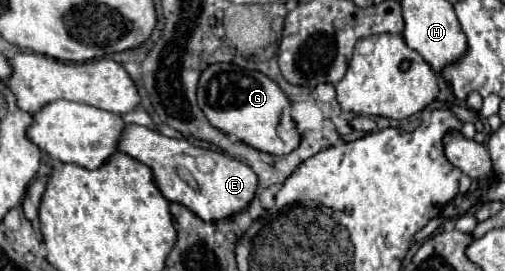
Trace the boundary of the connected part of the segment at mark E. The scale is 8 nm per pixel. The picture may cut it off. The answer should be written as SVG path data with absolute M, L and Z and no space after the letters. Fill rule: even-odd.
M127 125L123 137L119 139L119 151L151 167L161 193L169 201L185 205L189 211L193 211L199 219L207 223L215 223L241 213L249 207L249 203L255 197L257 175L249 165L237 161L235 157L229 157L227 153L195 147L183 137L169 139L153 129L141 125ZM185 175L191 175L195 179L195 183L199 185L199 193L193 191Z

